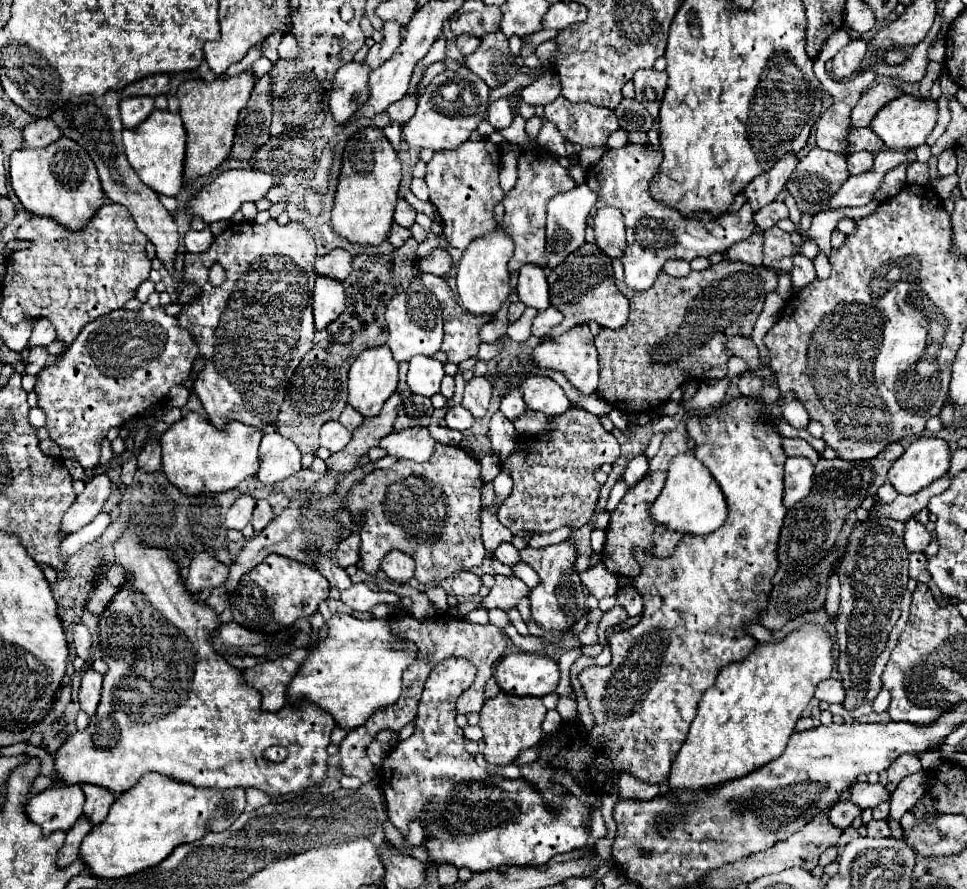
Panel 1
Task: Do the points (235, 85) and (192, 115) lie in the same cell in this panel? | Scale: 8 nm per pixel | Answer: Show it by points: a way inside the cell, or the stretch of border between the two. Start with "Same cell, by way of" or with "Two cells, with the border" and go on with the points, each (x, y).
Same cell, by way of (214, 104)

